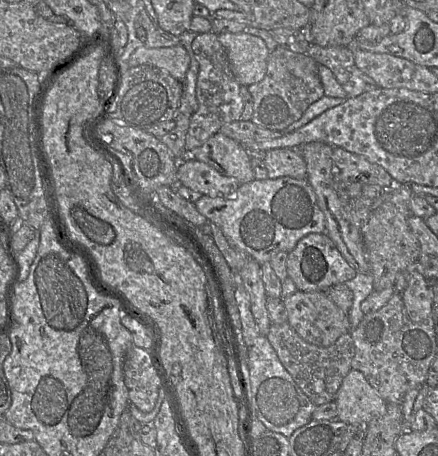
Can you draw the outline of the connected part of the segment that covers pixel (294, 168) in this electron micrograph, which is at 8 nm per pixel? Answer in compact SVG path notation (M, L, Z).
M277 148L265 152L263 162L268 171L268 178L291 177L307 178L307 166L298 149Z

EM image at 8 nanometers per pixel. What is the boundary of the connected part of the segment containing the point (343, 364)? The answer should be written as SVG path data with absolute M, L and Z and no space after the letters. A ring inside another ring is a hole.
M285 322L271 323L266 337L283 367L315 406L334 401L343 379L352 369L355 346L350 333L340 336L331 346L319 347L303 340L289 323Z

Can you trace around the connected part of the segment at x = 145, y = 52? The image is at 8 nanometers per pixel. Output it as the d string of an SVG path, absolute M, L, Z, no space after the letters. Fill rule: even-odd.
M182 46L167 48L137 48L128 60L128 67L150 65L165 70L183 82L190 66L190 55Z

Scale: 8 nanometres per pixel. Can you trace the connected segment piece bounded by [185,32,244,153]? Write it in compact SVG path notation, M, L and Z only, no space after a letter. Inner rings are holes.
M213 32L198 34L192 43L192 50L199 64L196 83L198 110L192 114L186 135L185 148L188 153L203 145L223 125L238 121L244 108L240 95L241 85L231 71L227 53L219 42L218 35Z

